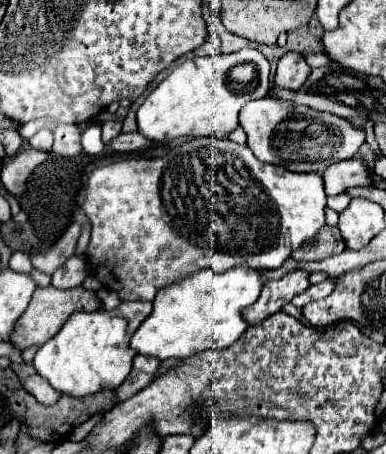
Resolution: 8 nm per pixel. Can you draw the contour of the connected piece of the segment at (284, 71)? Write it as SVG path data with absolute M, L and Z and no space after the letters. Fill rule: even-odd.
M287 52L285 56L279 58L277 64L277 74L275 74L275 86L287 88L287 90L297 90L305 80L309 78L309 64L305 62L303 54L299 52Z

